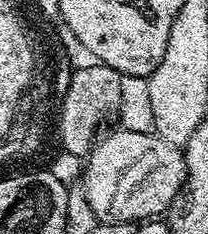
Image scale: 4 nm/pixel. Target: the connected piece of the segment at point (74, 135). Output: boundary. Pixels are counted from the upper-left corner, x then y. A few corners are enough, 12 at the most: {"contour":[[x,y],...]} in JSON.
{"contour":[[102,63],[71,74],[59,137],[86,158],[122,105],[123,74]]}

